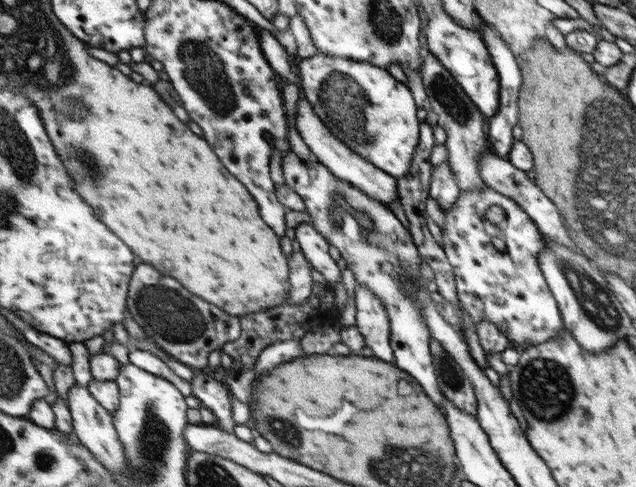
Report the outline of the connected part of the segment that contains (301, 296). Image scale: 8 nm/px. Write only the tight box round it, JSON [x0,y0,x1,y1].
[286,252,313,306]

